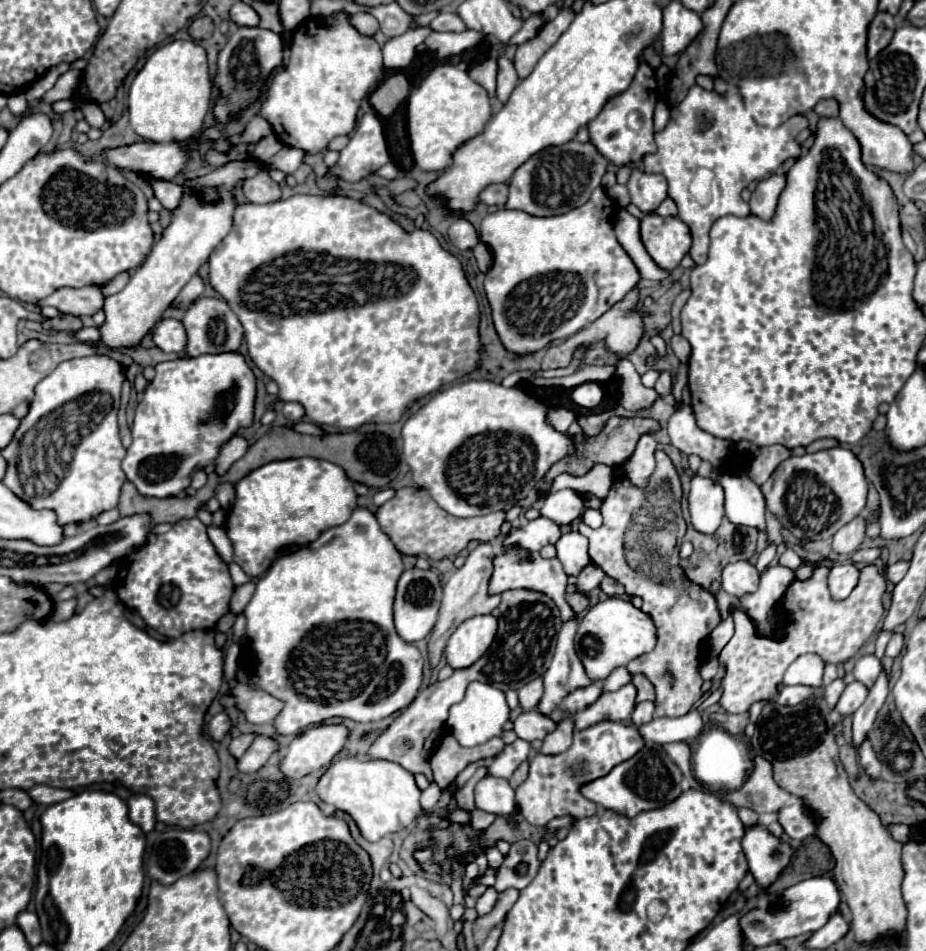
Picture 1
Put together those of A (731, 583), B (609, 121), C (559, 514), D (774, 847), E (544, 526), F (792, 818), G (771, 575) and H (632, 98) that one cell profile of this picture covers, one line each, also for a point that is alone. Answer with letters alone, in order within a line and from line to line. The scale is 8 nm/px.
A
B H
C
D
E
F
G

